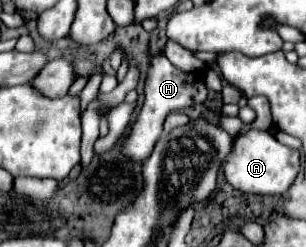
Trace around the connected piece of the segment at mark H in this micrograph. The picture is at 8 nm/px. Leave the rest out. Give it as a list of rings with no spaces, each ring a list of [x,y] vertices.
[[[155,55],[151,61],[151,69],[147,73],[145,81],[145,103],[141,107],[139,119],[131,133],[123,141],[123,153],[127,157],[133,157],[133,161],[143,161],[151,155],[159,135],[163,133],[163,121],[171,111],[179,111],[197,103],[203,103],[207,97],[207,87],[203,85],[203,75],[201,73],[185,73],[169,63],[165,55]]]

